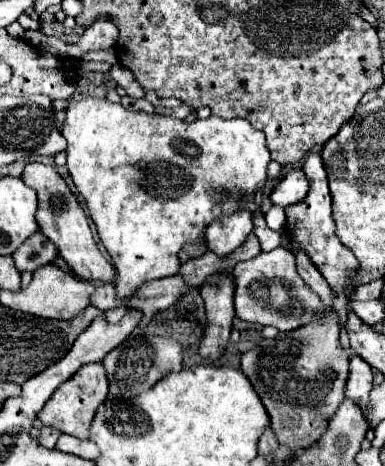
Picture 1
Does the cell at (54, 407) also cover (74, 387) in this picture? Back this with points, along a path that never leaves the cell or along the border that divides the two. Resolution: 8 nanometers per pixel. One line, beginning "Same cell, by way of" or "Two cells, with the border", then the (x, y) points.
Same cell, by way of (69, 402)

